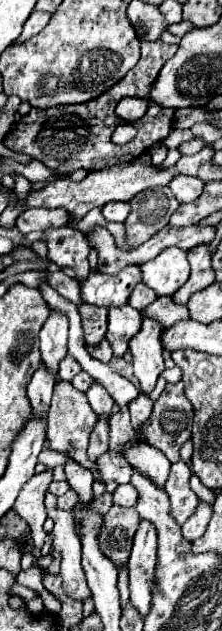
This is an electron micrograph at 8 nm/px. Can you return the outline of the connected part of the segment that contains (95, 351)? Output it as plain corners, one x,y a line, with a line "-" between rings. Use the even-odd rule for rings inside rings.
102,339
98,345
86,347
86,349
88,349
88,353
90,353
94,359
100,359
102,363
108,363
108,361
112,359
112,347
110,347
110,343
108,343
106,339

